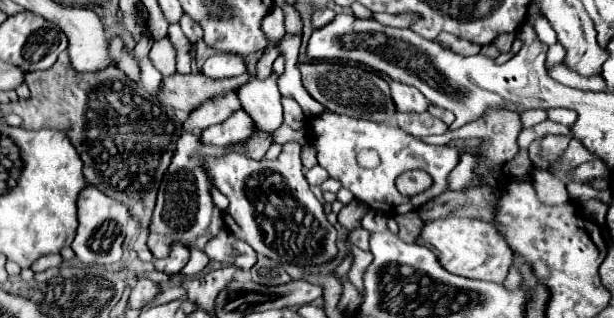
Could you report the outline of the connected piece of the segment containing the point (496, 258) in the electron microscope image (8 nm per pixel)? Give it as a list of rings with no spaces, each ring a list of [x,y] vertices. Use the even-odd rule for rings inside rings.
[[[437,219],[437,221],[427,221],[417,237],[417,245],[429,247],[439,263],[453,275],[469,277],[469,279],[483,279],[483,281],[493,281],[493,283],[503,283],[509,271],[509,265],[513,261],[513,253],[503,241],[503,237],[497,233],[491,223],[479,221],[479,219]]]

